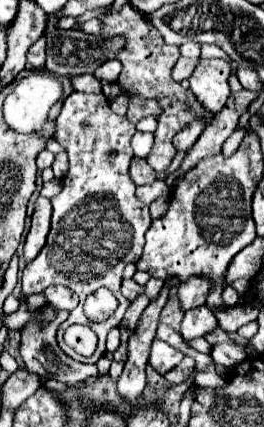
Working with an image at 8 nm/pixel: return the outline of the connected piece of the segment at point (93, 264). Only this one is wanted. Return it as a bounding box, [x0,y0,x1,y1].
[23,91,151,363]

